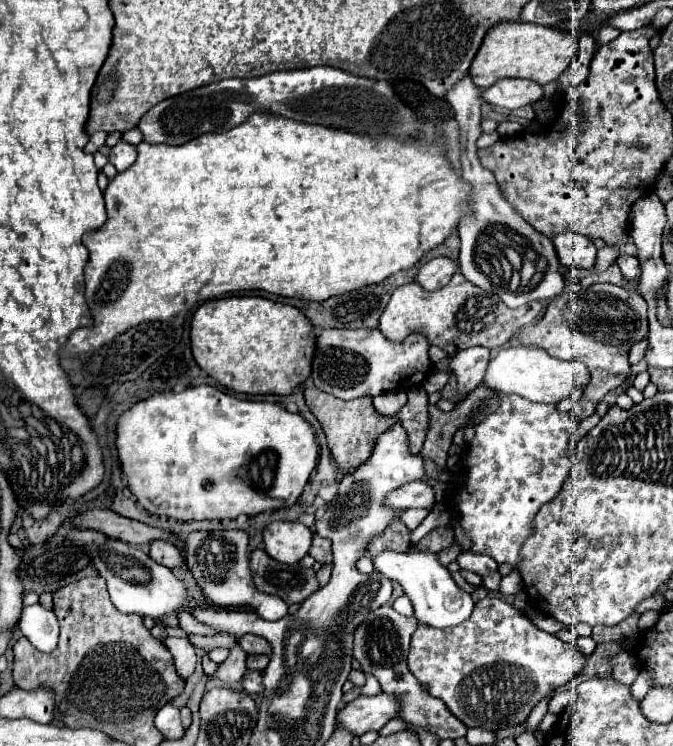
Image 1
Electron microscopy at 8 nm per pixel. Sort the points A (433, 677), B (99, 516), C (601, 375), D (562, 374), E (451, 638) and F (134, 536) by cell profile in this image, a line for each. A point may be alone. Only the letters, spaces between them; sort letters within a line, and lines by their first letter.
A E
B F
C
D

